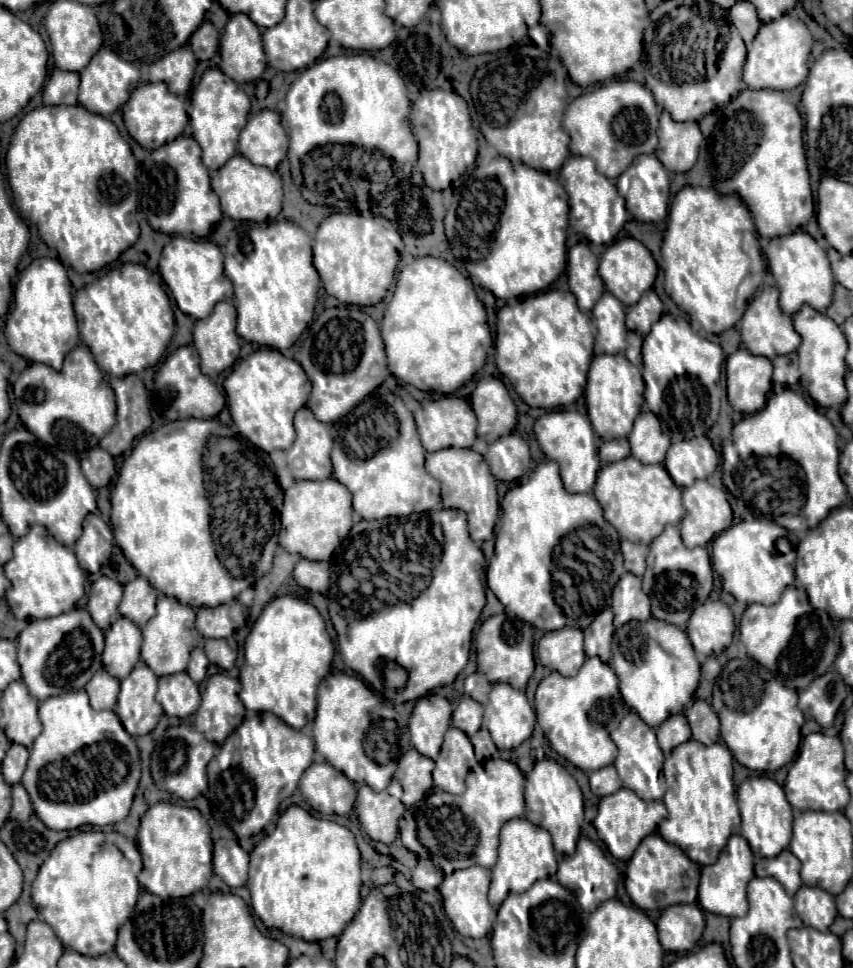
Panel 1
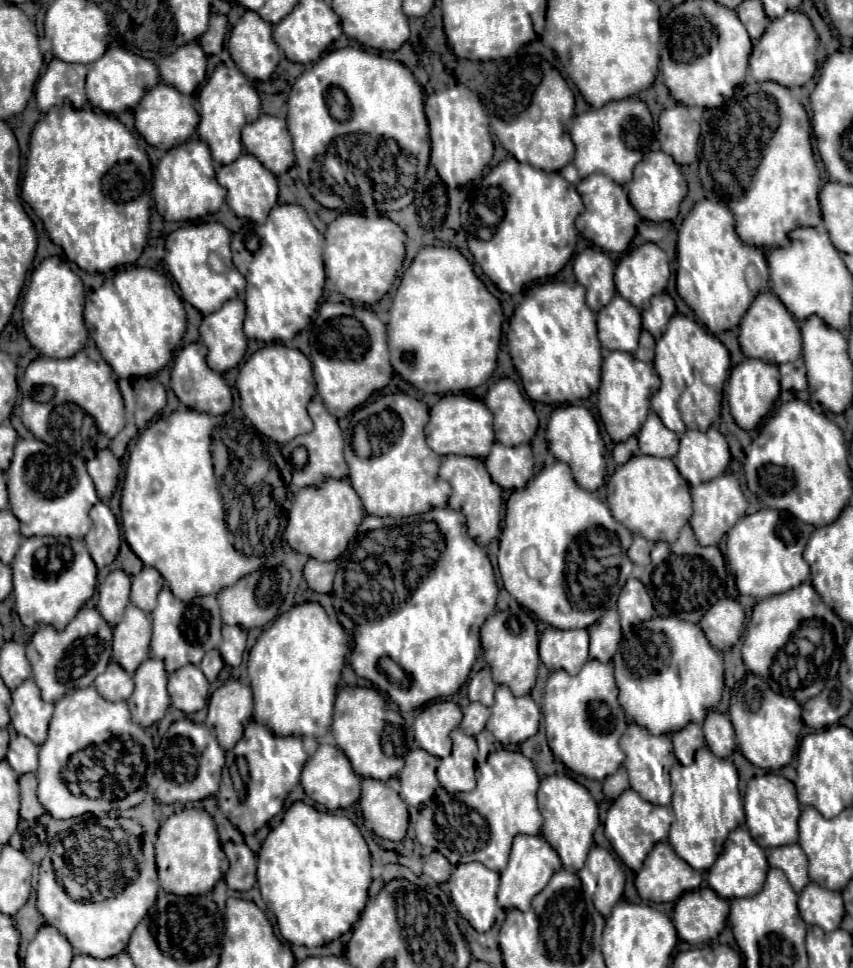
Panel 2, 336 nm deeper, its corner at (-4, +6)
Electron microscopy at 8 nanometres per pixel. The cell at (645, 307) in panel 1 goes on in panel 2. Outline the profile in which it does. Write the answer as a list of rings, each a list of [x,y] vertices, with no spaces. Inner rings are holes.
[[[664,292],[652,298],[652,306],[642,312],[642,326],[648,330],[656,340],[664,334],[668,320],[676,314],[674,300]]]

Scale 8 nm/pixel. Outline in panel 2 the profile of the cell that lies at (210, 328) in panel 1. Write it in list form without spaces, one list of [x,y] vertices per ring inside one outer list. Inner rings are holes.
[[[228,300],[220,310],[204,316],[200,340],[208,348],[208,366],[220,374],[232,370],[246,354],[242,322],[246,306],[242,300]]]

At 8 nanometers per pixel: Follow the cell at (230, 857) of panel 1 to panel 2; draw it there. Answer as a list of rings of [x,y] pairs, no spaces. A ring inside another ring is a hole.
[[[226,842],[224,852],[230,860],[230,870],[226,872],[224,880],[228,888],[246,892],[256,884],[256,856],[246,844]]]

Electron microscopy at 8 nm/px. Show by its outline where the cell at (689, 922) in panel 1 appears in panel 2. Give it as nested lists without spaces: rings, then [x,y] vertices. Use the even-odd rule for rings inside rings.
[[[710,886],[684,894],[674,906],[674,926],[680,940],[702,944],[714,940],[726,926],[730,904]]]

